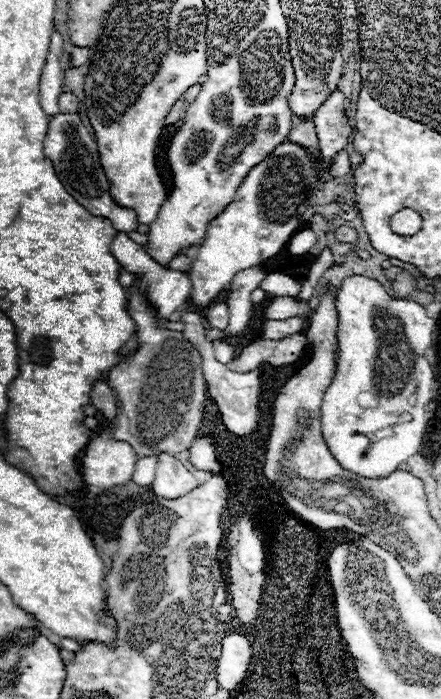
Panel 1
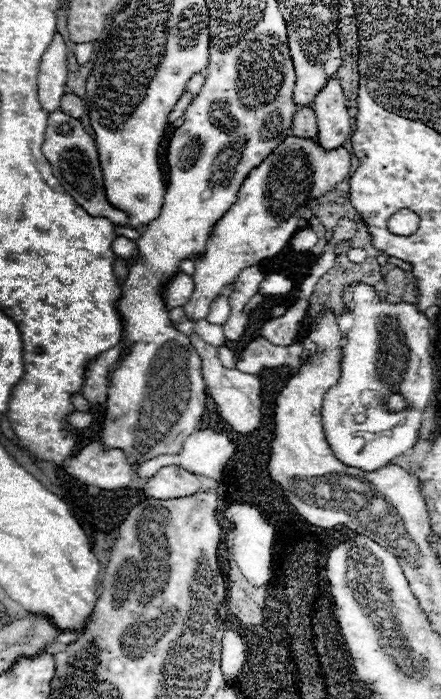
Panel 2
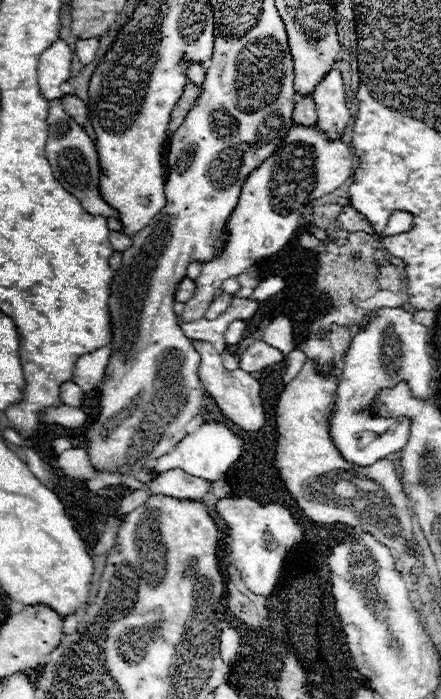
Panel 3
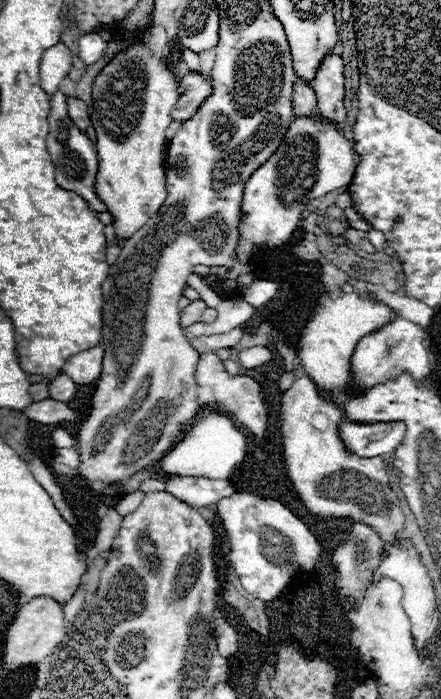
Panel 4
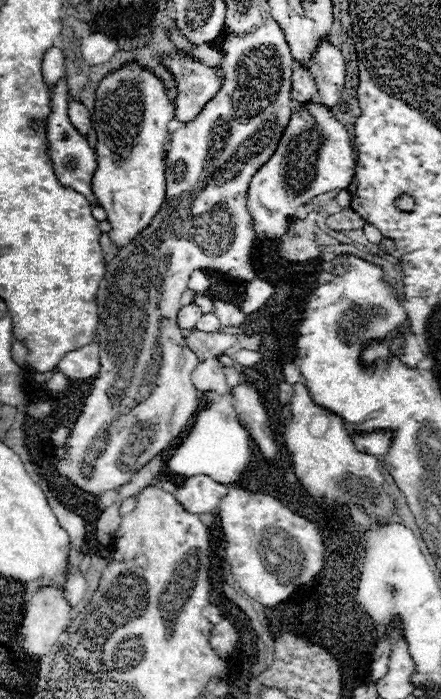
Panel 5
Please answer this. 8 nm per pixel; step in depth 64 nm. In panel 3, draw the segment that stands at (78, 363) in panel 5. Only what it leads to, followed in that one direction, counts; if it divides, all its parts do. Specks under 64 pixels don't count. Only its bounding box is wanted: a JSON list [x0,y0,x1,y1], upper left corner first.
[74,348,112,394]

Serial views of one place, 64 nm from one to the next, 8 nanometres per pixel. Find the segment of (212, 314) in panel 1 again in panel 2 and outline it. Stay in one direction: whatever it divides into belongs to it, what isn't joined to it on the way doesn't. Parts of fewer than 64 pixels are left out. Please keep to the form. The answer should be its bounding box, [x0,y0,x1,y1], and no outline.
[206,296,230,326]

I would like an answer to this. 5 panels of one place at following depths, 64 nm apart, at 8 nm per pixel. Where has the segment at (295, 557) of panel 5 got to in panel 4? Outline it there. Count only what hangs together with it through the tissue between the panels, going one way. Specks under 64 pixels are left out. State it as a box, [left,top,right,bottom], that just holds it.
[216,492,322,602]

